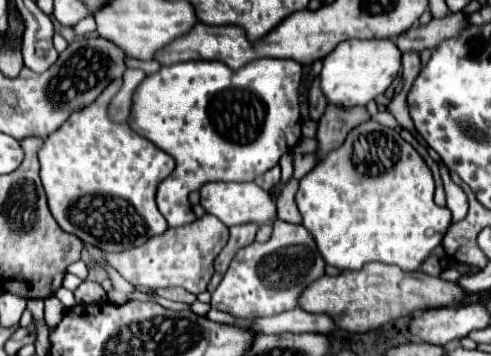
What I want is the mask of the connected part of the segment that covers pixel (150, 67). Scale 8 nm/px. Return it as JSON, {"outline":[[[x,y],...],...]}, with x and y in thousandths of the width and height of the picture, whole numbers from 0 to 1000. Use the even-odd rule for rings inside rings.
{"outline":[[[261,160],[261,188],[273,188],[273,194],[289,194],[297,211],[310,211],[318,205],[318,194],[326,194],[326,177],[305,166],[305,171],[277,171],[269,160]]]}

